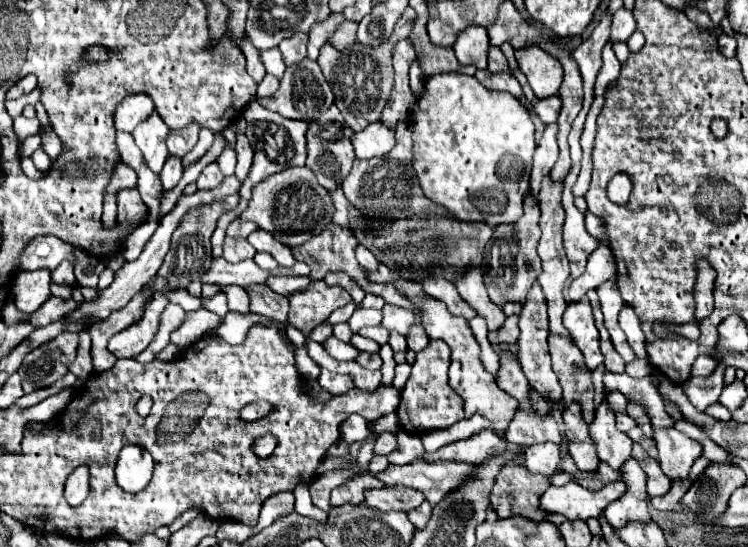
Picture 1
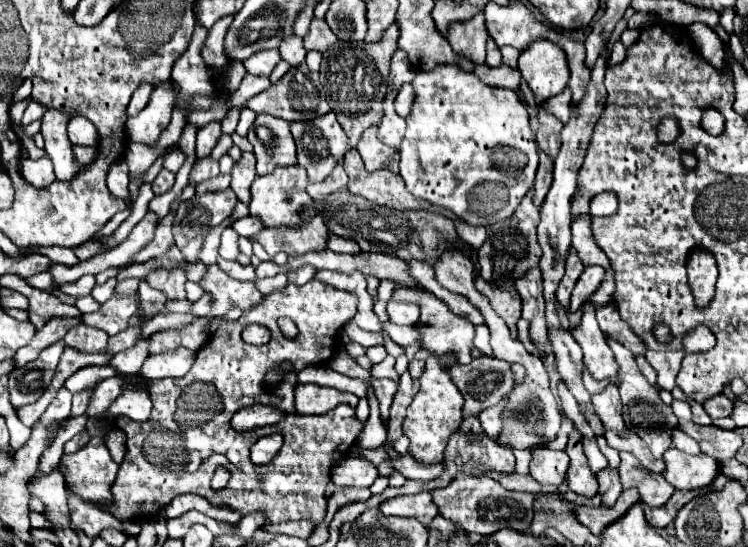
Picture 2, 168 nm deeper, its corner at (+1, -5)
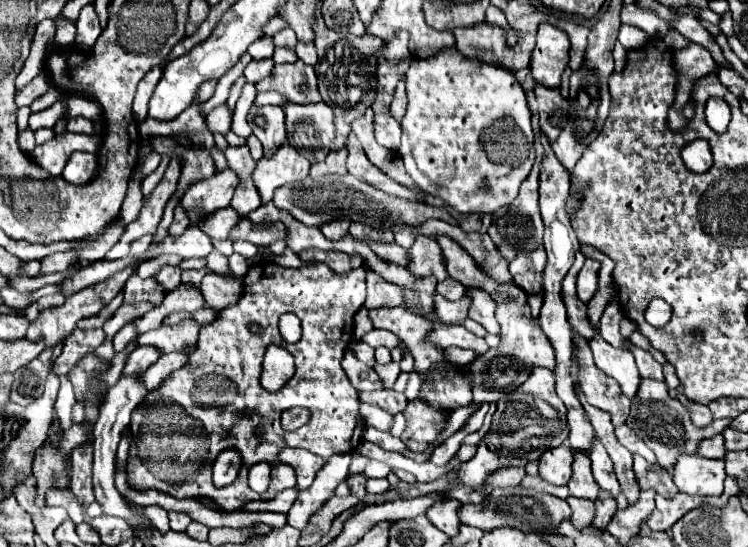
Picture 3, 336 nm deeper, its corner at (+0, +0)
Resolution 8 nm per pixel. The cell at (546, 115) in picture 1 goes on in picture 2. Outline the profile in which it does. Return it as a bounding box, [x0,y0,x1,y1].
[542,88,572,122]

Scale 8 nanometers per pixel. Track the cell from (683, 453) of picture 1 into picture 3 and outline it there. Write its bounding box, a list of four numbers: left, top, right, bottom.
[671,455,725,495]

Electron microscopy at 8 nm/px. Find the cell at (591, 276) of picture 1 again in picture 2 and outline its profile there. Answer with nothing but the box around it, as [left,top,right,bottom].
[570,266,604,312]

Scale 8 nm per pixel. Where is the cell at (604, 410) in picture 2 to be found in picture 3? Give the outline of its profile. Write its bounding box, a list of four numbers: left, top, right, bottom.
[575,335,629,425]

